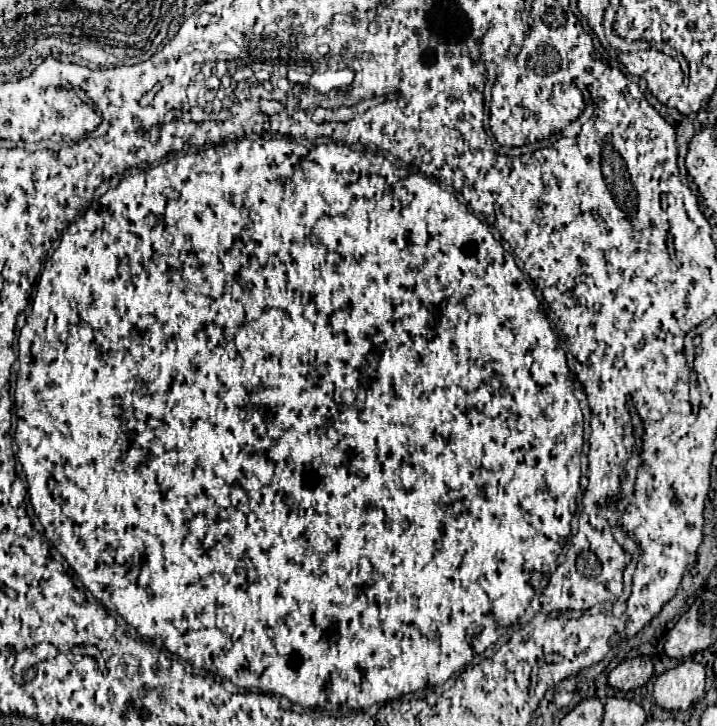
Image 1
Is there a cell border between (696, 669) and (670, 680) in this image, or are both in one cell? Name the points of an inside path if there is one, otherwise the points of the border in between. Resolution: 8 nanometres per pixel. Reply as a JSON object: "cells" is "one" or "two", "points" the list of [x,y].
{"cells":"one","points":[[683,676]]}

